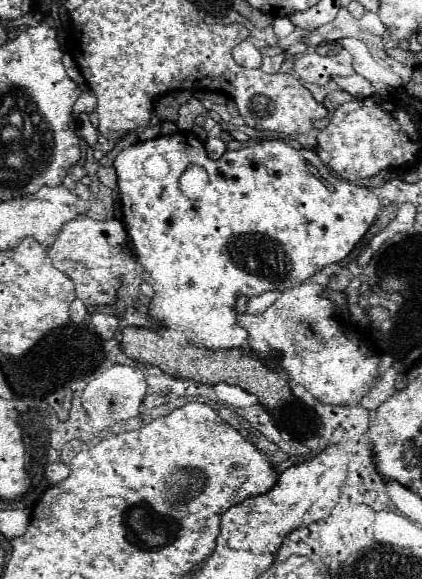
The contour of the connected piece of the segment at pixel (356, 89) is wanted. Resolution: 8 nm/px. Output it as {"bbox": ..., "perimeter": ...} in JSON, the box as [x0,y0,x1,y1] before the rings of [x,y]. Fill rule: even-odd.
{"bbox":[330,75,374,97],"perimeter":[[[348,75],[348,77],[330,77],[340,89],[350,93],[352,97],[368,97],[374,93],[374,87],[360,75]]]}

